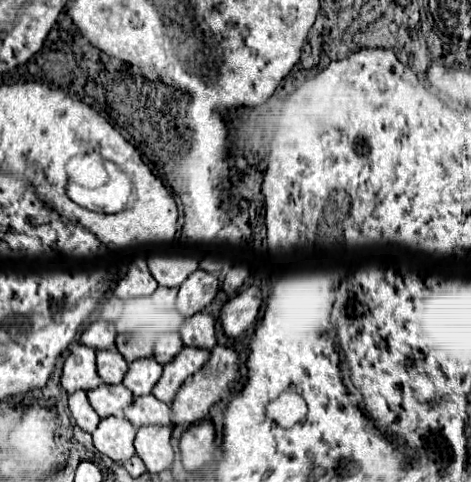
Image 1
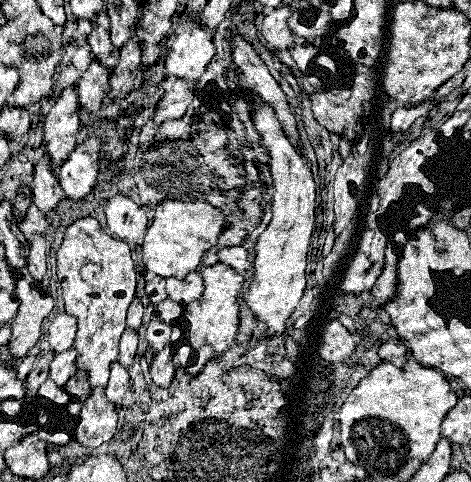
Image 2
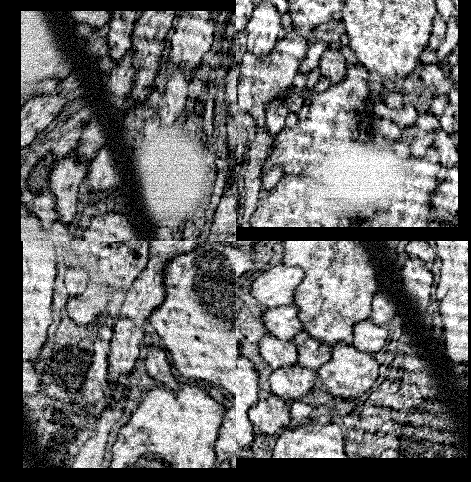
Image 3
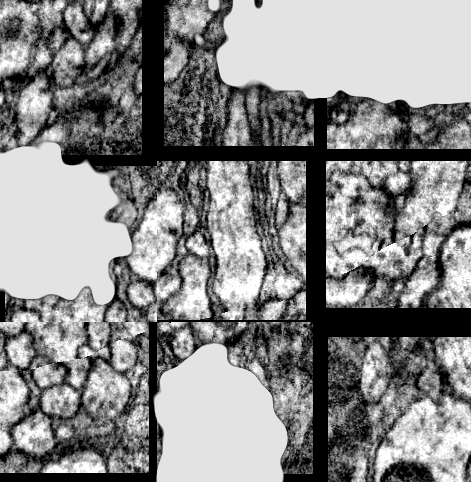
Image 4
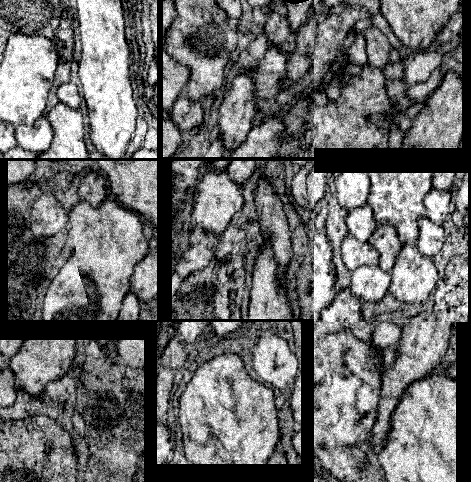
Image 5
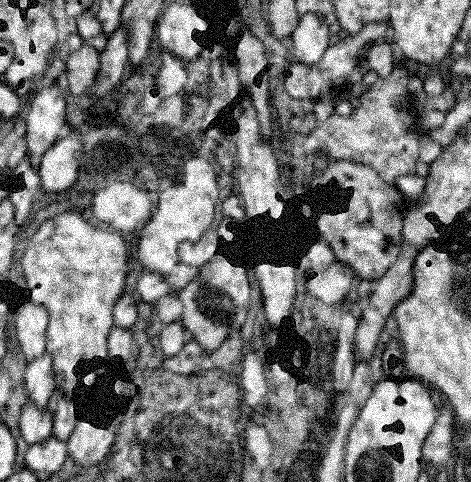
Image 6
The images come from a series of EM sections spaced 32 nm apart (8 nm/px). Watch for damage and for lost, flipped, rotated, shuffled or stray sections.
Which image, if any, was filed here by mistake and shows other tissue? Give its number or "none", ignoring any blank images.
1

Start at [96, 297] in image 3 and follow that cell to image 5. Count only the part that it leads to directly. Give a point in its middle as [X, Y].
[134, 350]

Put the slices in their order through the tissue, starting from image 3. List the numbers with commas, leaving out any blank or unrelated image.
3, 6, 4, 2, 5

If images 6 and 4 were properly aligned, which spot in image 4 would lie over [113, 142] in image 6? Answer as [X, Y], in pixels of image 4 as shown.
[89, 137]

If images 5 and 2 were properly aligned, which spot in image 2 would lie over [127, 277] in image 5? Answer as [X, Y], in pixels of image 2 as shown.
[439, 423]

